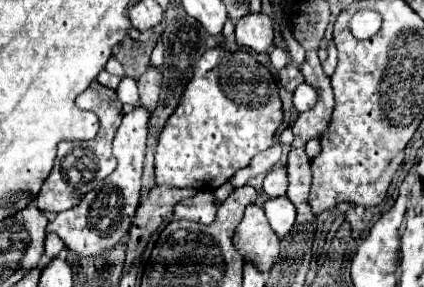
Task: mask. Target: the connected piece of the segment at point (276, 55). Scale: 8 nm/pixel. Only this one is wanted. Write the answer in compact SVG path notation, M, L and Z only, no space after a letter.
M274 47L274 49L270 51L270 61L272 61L272 67L274 67L276 71L280 71L280 69L286 67L286 63L288 63L288 55L286 55L284 49Z

